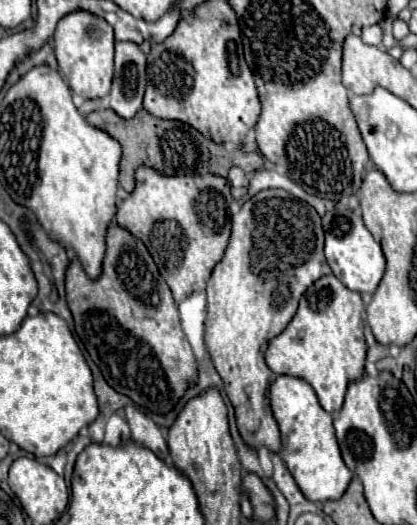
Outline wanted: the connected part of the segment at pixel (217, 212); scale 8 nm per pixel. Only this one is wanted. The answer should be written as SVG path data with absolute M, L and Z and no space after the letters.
M142 166L136 172L136 190L118 206L116 212L116 224L126 228L130 234L140 238L148 252L152 254L162 278L166 280L168 288L174 294L176 304L180 304L188 294L202 292L206 288L206 282L220 258L224 256L224 250L228 246L230 238L230 216L226 210L226 190L230 190L230 184L226 178L220 176L162 176L152 168Z

